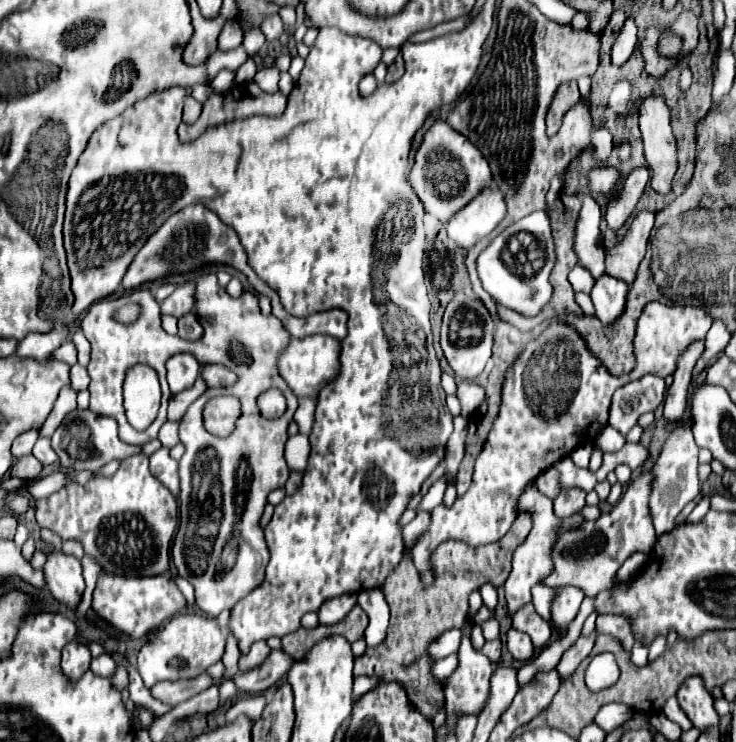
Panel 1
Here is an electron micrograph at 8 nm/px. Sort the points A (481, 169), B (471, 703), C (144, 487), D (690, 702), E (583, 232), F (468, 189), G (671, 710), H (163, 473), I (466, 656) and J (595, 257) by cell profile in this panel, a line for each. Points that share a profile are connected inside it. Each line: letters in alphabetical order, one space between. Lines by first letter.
A F
B I
C
D
E J
G
H

